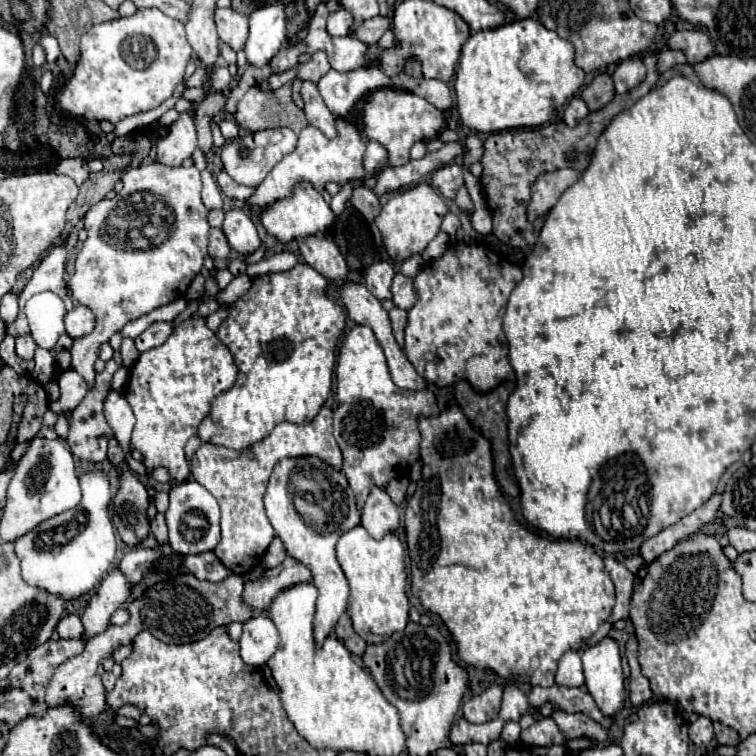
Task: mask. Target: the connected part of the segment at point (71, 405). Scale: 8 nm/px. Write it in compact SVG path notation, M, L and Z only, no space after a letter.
M68 369L62 371L62 375L58 377L58 385L60 385L60 397L56 401L50 401L48 409L54 411L56 415L68 415L78 407L78 403L88 393L86 383L82 383L82 377L74 369Z

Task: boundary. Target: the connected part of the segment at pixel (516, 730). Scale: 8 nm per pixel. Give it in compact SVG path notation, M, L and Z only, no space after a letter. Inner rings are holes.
M509 721L503 727L501 738L509 744L515 744L520 741L522 729L518 722Z

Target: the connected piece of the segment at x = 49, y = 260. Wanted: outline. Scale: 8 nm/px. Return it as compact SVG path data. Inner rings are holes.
M66 243L62 245L54 245L46 257L36 265L32 279L26 283L24 291L20 293L20 307L26 305L26 299L30 295L36 295L38 291L58 291L58 295L62 295L62 299L72 305L70 297L68 297L68 289L66 289L66 281L64 281L64 273L66 273L66 257L68 257L68 249Z

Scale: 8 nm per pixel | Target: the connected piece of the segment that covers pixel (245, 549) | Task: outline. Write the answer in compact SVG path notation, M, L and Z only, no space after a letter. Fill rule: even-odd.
M322 407L314 421L308 425L294 425L294 423L280 423L274 431L264 437L260 443L252 445L244 453L228 451L220 453L216 445L202 443L200 449L190 459L192 477L204 485L218 501L222 511L222 541L214 549L214 555L222 561L236 575L244 575L260 565L264 551L268 549L270 541L274 539L274 529L264 511L264 493L268 479L272 475L274 465L286 457L308 457L314 455L324 463L332 465L334 469L342 469L342 453L332 435L332 409Z

